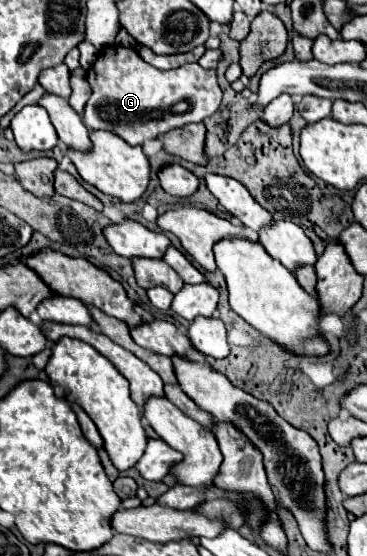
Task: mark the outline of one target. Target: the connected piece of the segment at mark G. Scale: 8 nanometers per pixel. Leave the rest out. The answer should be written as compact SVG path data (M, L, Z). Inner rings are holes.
M109 46L101 50L95 64L87 70L87 80L93 94L83 112L85 126L91 130L109 130L131 146L157 138L163 132L183 128L189 122L201 122L203 118L213 116L221 104L221 88L215 70L205 70L199 64L157 70L133 48L125 46ZM181 100L187 100L191 108L183 114L173 114L171 106Z

